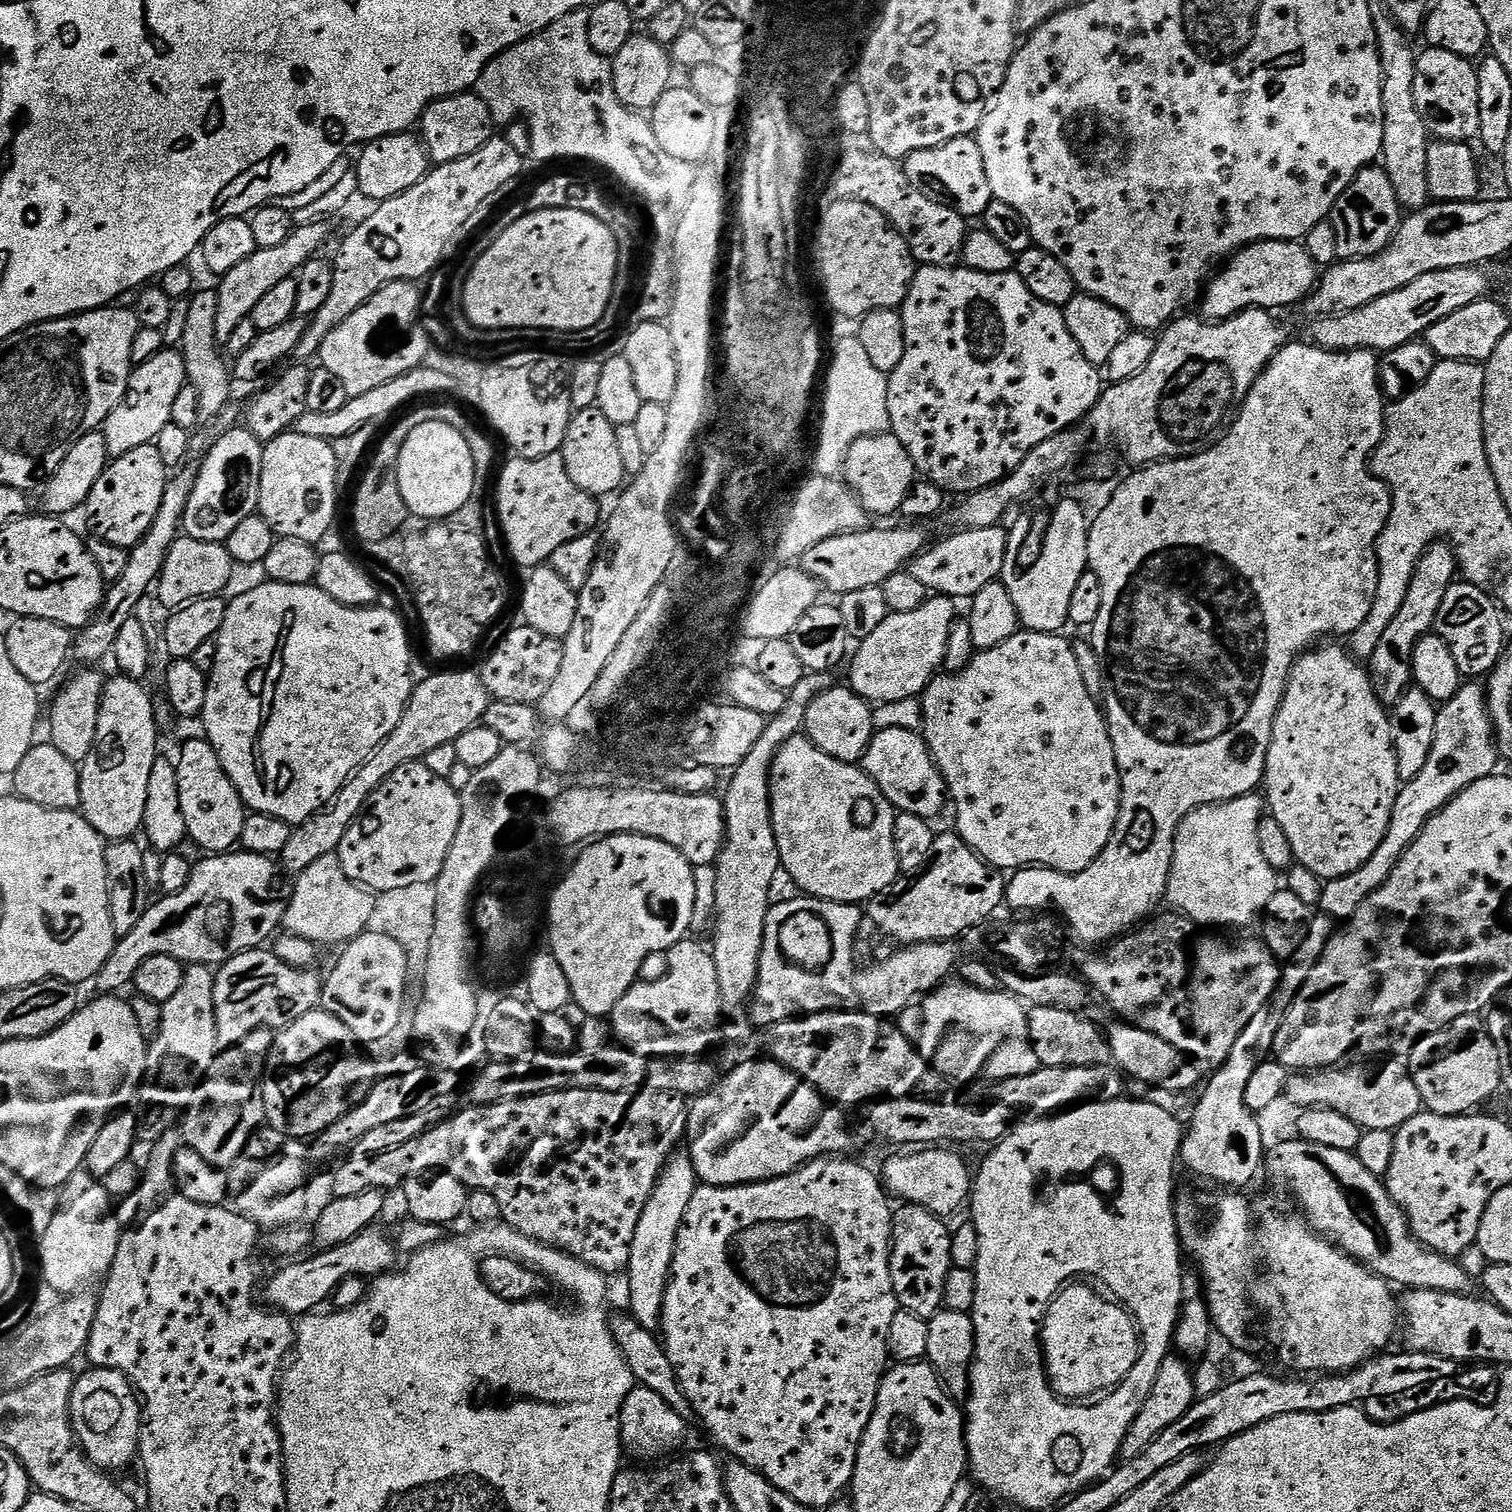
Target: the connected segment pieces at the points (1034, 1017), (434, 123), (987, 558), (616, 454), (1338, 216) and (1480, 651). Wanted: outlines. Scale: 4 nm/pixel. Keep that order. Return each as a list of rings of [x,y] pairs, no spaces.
[[[1051,1004],[1033,1007],[1028,1012],[1028,1030],[1032,1034],[1034,1054],[1038,1054],[1041,1065],[1062,1066],[1108,1066],[1112,1064],[1112,1051],[1108,1045],[1108,1037],[1103,1027],[1099,1028],[1086,1015],[1076,1010],[1053,1008]]]
[[[475,94],[443,96],[440,100],[434,100],[418,121],[419,135],[433,165],[454,162],[474,154],[474,150],[482,150],[482,146],[493,139],[492,128],[494,121],[486,102],[482,102],[482,98]]]
[[[1004,526],[956,530],[953,536],[938,541],[933,548],[932,545],[925,547],[924,551],[912,560],[910,570],[914,574],[914,578],[918,578],[918,582],[922,582],[922,586],[928,588],[929,593],[949,598],[957,598],[956,596],[971,598],[978,594],[978,590],[982,590],[982,586],[990,586],[1001,579],[1002,573],[1005,571],[1008,533],[1009,529]]]
[[[595,406],[579,409],[568,423],[564,445],[559,453],[564,460],[566,474],[570,474],[570,482],[574,482],[578,490],[586,490],[586,494],[597,498],[621,491],[626,473],[622,466],[622,453],[618,450],[616,425],[606,419],[606,414],[602,414],[602,410]]]
[[[1380,166],[1364,168],[1332,207],[1330,222],[1338,237],[1340,260],[1361,260],[1384,252],[1388,243],[1395,238],[1401,219],[1400,199],[1396,197],[1388,173]]]
[[[1453,582],[1450,590],[1446,590],[1446,598],[1442,598],[1442,606],[1436,615],[1435,635],[1450,646],[1450,654],[1454,654],[1454,662],[1458,662],[1458,670],[1464,678],[1487,677],[1504,655],[1506,647],[1505,617],[1497,601],[1480,588],[1483,587],[1476,582]]]

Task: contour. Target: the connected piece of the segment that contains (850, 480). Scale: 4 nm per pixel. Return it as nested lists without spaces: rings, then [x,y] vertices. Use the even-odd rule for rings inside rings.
[[[891,434],[865,436],[846,454],[843,479],[860,500],[864,511],[876,516],[899,513],[906,494],[918,479],[918,473],[906,446]],[[876,515],[876,516],[875,516]]]

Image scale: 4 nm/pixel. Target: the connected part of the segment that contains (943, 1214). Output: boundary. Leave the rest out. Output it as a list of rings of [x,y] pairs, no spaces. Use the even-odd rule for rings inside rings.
[[[928,1146],[909,1152],[912,1152],[909,1156],[892,1156],[884,1164],[882,1180],[895,1199],[897,1196],[900,1202],[917,1204],[941,1218],[948,1218],[951,1212],[969,1203],[974,1191],[974,1176],[971,1171],[968,1173],[967,1162],[956,1153],[959,1151]]]

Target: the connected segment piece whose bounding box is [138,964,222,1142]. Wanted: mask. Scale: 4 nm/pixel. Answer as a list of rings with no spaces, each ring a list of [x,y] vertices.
[[[187,965],[178,994],[162,1006],[162,1026],[148,1045],[148,1065],[138,1093],[139,1103],[152,1108],[142,1120],[142,1136],[148,1142],[159,1140],[163,1132],[175,1125],[172,1123],[176,1120],[176,1112],[187,1113],[194,1102],[194,1094],[222,1051],[216,1029],[215,985],[216,972],[209,965]]]

